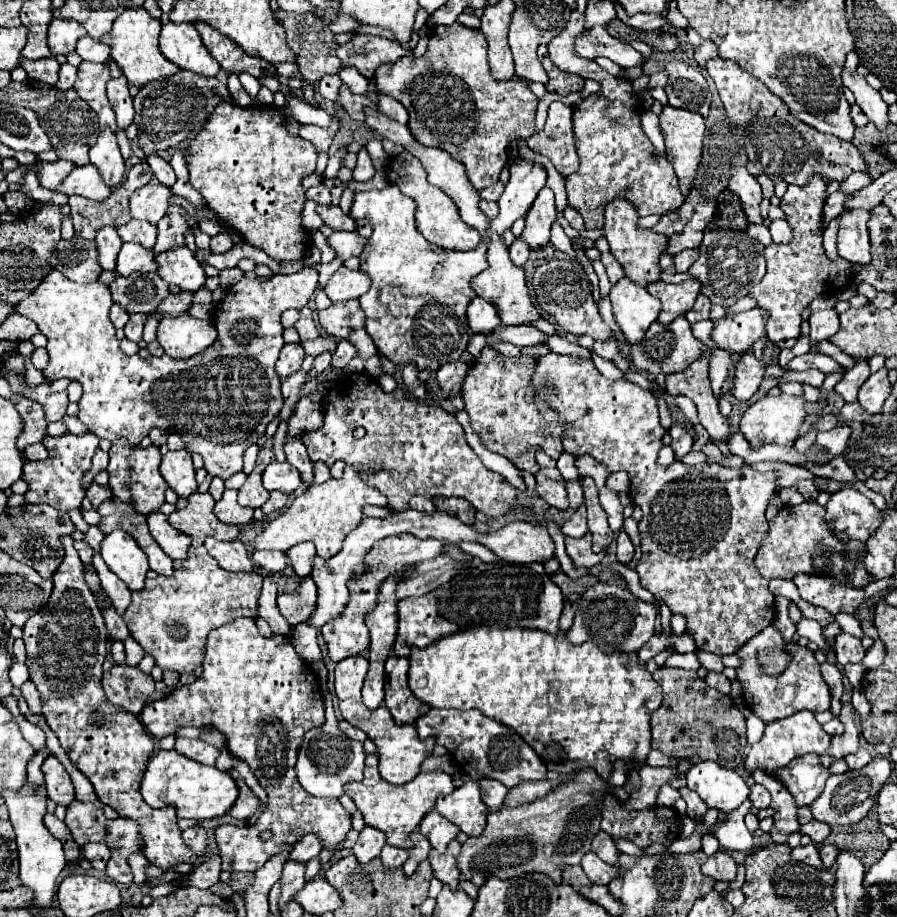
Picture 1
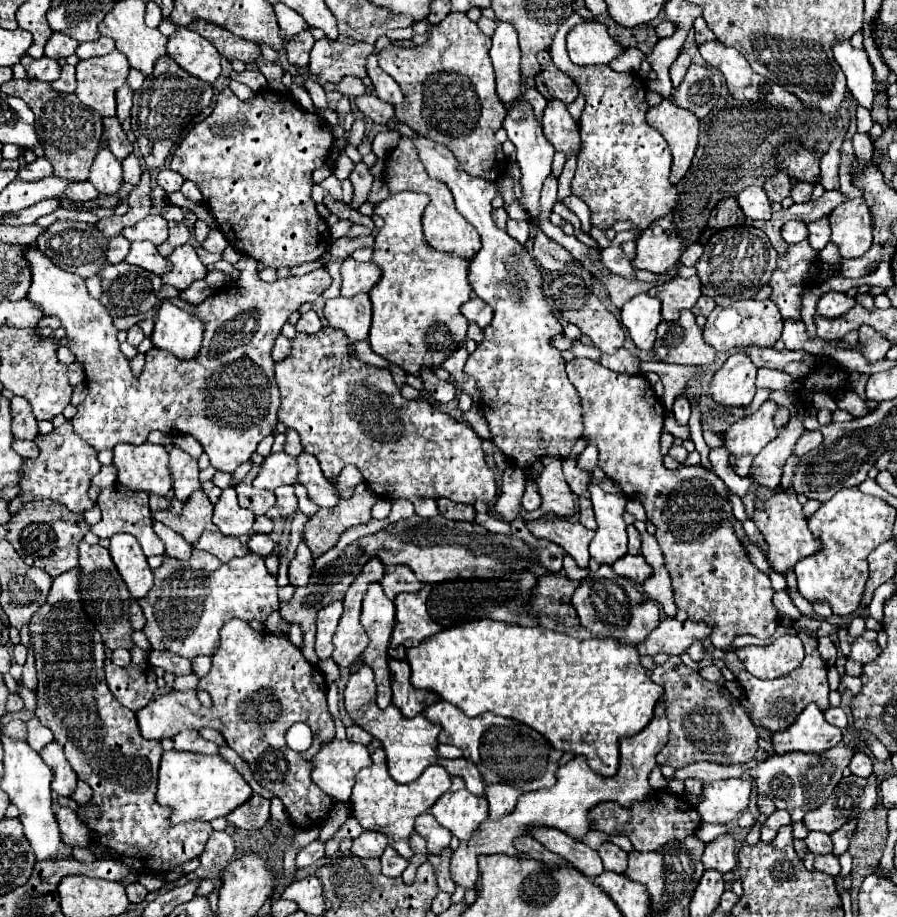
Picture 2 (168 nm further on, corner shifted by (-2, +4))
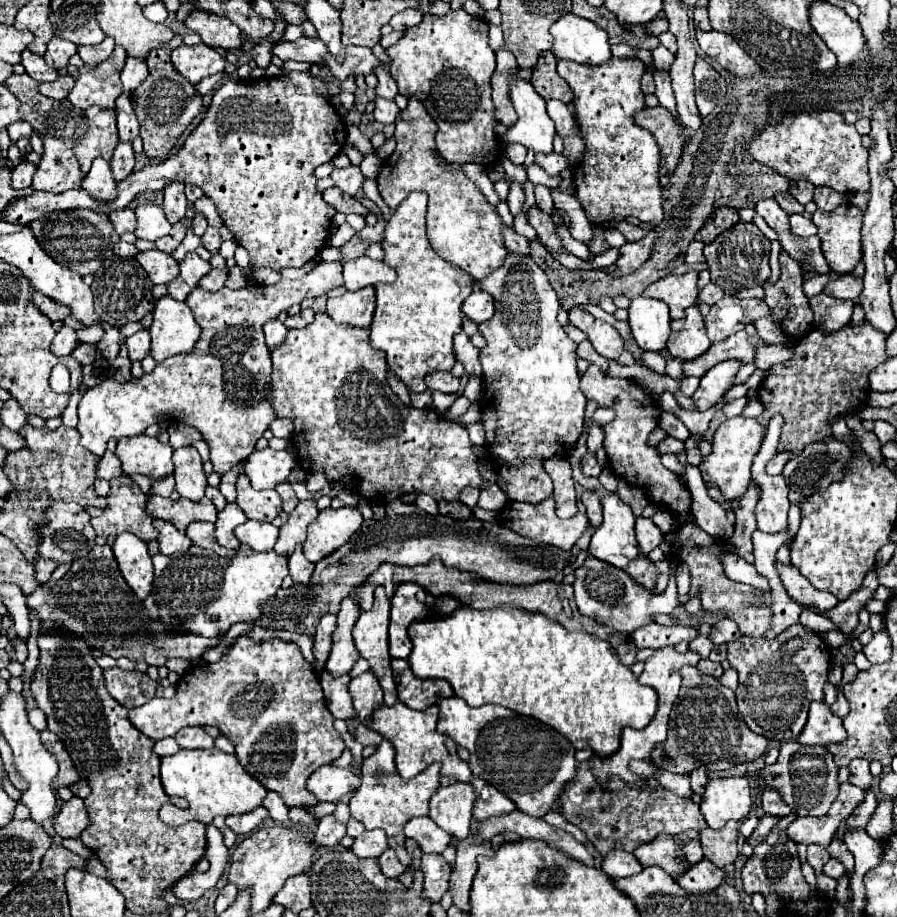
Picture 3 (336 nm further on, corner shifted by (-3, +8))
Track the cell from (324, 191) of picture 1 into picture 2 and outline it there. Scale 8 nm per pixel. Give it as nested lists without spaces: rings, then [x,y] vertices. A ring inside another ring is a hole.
[[[331,174],[329,178],[325,178],[323,182],[321,182],[321,186],[333,196],[333,198],[337,198],[337,200],[341,200],[341,182]]]

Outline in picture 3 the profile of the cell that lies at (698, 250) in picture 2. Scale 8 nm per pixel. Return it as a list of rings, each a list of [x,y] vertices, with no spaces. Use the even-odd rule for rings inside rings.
[[[694,240],[690,246],[688,246],[688,252],[686,252],[686,262],[688,264],[694,264],[694,262],[706,262],[706,258],[704,258],[704,254],[702,254],[702,248],[704,248],[704,244],[702,242],[698,242],[698,240]]]

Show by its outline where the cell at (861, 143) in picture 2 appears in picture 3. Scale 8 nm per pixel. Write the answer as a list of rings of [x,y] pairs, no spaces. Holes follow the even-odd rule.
[[[810,110],[788,114],[776,124],[758,130],[748,142],[748,154],[770,166],[788,180],[808,180],[814,186],[828,186],[836,192],[868,192],[868,150],[860,142],[860,134],[854,126],[844,122],[840,112]]]

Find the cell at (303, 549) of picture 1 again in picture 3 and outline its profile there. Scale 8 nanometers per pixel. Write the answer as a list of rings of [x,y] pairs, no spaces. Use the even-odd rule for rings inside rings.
[[[296,546],[294,554],[288,558],[288,566],[290,566],[290,576],[296,584],[310,584],[312,572],[314,572],[314,564],[308,562],[304,558],[302,546]]]

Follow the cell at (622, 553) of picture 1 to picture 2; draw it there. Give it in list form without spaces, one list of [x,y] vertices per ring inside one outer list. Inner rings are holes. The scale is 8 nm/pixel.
[[[627,526],[627,534],[629,534],[629,554],[639,554],[641,550],[641,536],[635,530],[635,526]]]

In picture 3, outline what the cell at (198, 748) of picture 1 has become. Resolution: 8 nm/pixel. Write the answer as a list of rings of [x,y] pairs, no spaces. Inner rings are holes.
[[[194,726],[194,728],[184,728],[180,730],[176,736],[176,742],[180,748],[212,748],[214,746],[214,738],[210,738],[202,728]]]

